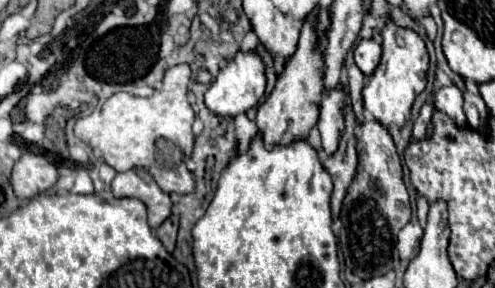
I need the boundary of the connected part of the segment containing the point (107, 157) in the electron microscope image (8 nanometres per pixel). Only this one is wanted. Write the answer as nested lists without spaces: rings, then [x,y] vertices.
[[[178,64],[166,70],[160,88],[156,88],[154,94],[148,98],[138,98],[126,92],[114,94],[112,98],[104,102],[102,110],[96,110],[86,118],[78,118],[74,126],[74,134],[84,144],[88,144],[92,150],[96,150],[104,158],[104,162],[110,164],[116,172],[126,172],[132,168],[146,168],[164,192],[190,194],[194,192],[192,172],[180,164],[158,166],[158,160],[156,160],[158,142],[162,140],[168,140],[170,144],[180,148],[182,154],[192,152],[194,148],[192,122],[196,116],[186,98],[190,76],[192,76],[190,66]]]

